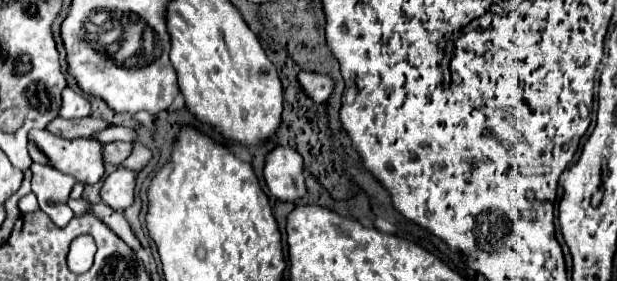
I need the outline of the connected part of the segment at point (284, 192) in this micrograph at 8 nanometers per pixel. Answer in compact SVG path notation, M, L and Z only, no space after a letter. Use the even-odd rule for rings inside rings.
M277 145L265 155L263 177L269 191L281 201L293 201L305 195L303 159L293 147Z

